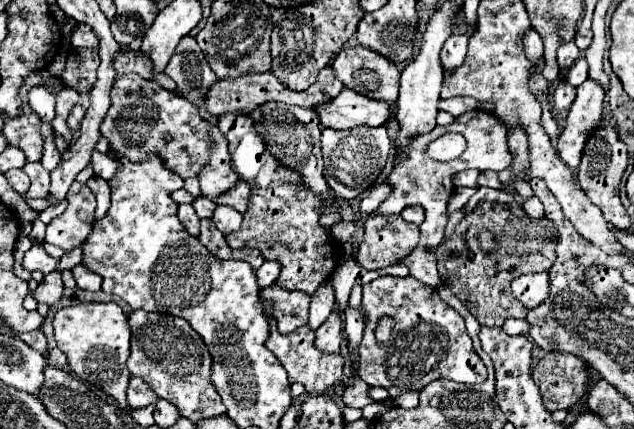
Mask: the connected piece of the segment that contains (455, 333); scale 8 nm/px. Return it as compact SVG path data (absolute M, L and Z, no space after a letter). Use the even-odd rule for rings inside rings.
M382 276L362 288L366 328L360 344L360 378L368 386L382 386L390 396L398 396L402 392L420 390L438 378L462 384L480 384L486 380L486 366L472 348L464 318L440 300L436 288L422 284L412 276ZM382 314L392 316L396 322L386 344L378 344L374 338L374 328Z

